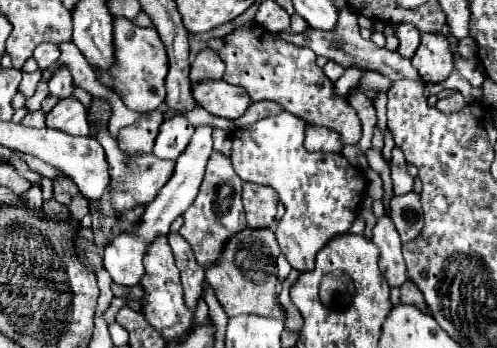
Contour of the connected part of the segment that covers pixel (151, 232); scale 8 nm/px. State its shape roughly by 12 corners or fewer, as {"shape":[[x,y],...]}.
{"shape":[[197,126],[137,226],[105,248],[115,284],[139,284],[149,244],[195,200],[213,152]]}

